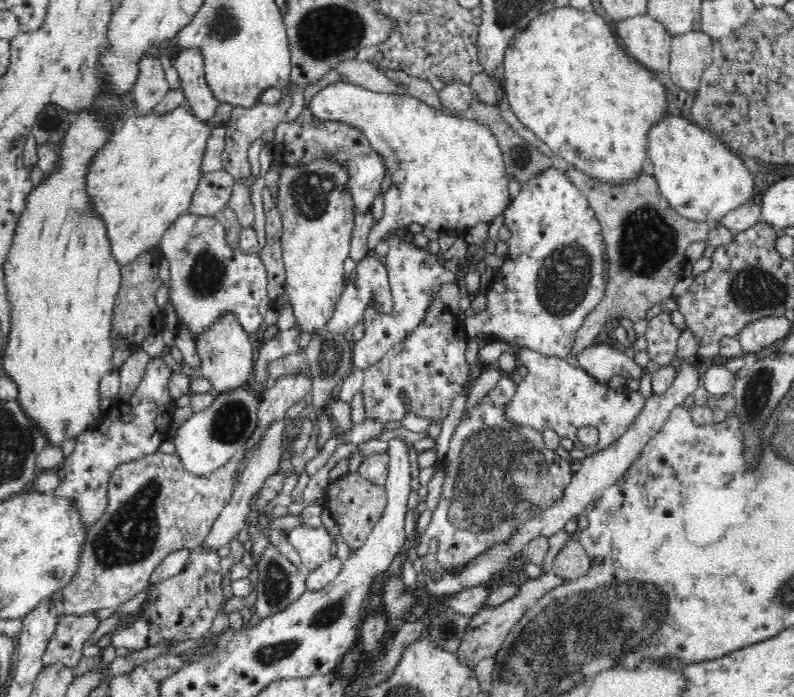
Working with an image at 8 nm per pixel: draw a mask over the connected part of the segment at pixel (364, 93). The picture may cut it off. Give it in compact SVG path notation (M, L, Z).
M347 80L328 84L324 90L305 100L305 106L304 110L310 111L317 122L341 122L360 131L372 150L381 156L385 169L390 172L392 180L390 188L384 193L384 215L369 232L370 253L390 230L408 228L416 222L430 230L447 228L465 231L479 222L490 223L510 203L512 197L508 193L508 179L496 137L488 127L476 120L446 115L405 91L400 94L376 92Z

